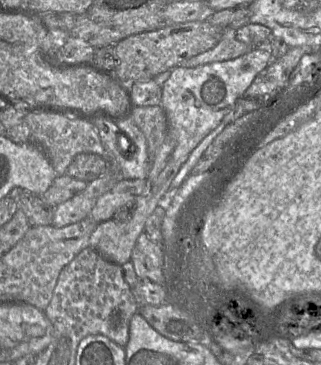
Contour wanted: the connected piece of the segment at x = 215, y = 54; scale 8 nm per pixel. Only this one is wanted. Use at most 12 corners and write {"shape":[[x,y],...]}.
{"shape":[[224,28],[215,47],[182,62],[194,68],[234,60],[253,47],[236,39],[236,30]]}

